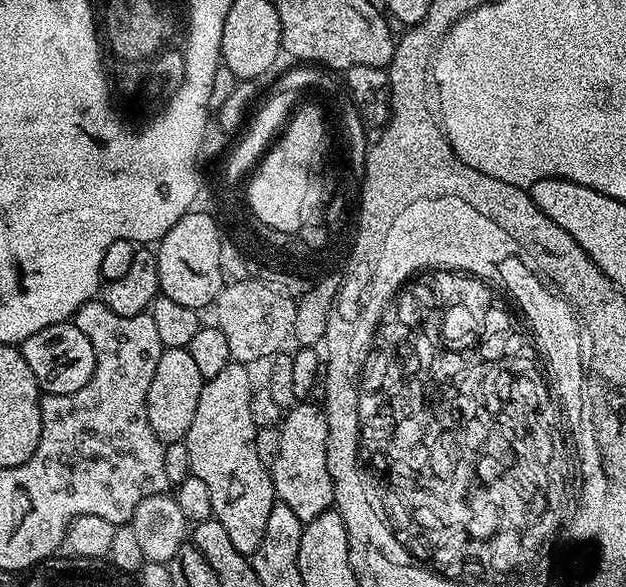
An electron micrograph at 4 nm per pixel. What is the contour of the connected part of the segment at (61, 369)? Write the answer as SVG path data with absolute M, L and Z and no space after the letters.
M73 320L61 321L52 327L44 327L44 331L36 331L36 335L28 335L28 339L20 342L20 348L24 359L28 362L28 367L32 367L32 375L36 375L38 388L43 394L52 395L72 395L80 391L92 379L92 371L96 367L96 355L92 351L92 343L80 327L74 325Z

